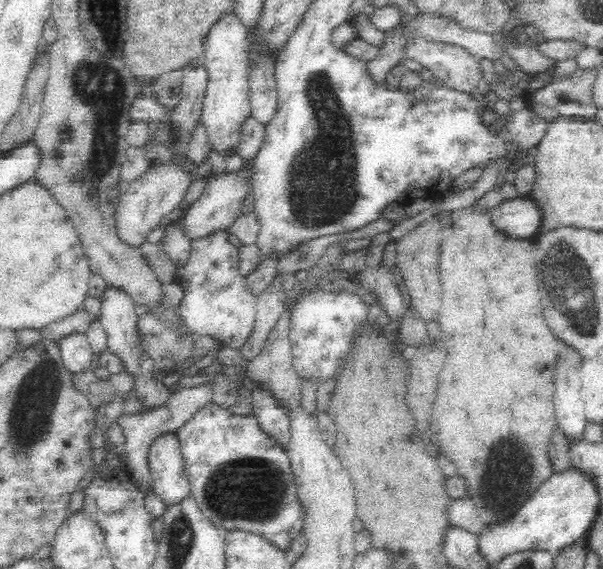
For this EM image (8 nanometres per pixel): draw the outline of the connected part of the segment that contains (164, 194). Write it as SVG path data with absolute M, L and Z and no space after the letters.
M168 162L165 166L150 168L137 182L121 188L115 205L114 224L117 237L124 246L141 251L150 231L154 231L162 218L179 207L192 182L184 172L179 166Z

